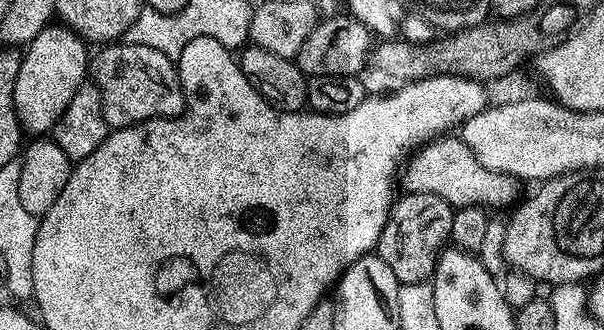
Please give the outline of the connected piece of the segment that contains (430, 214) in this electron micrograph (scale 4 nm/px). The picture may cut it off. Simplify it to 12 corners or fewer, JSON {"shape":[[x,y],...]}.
{"shape":[[404,193],[377,253],[400,284],[426,282],[451,237],[441,196]]}

